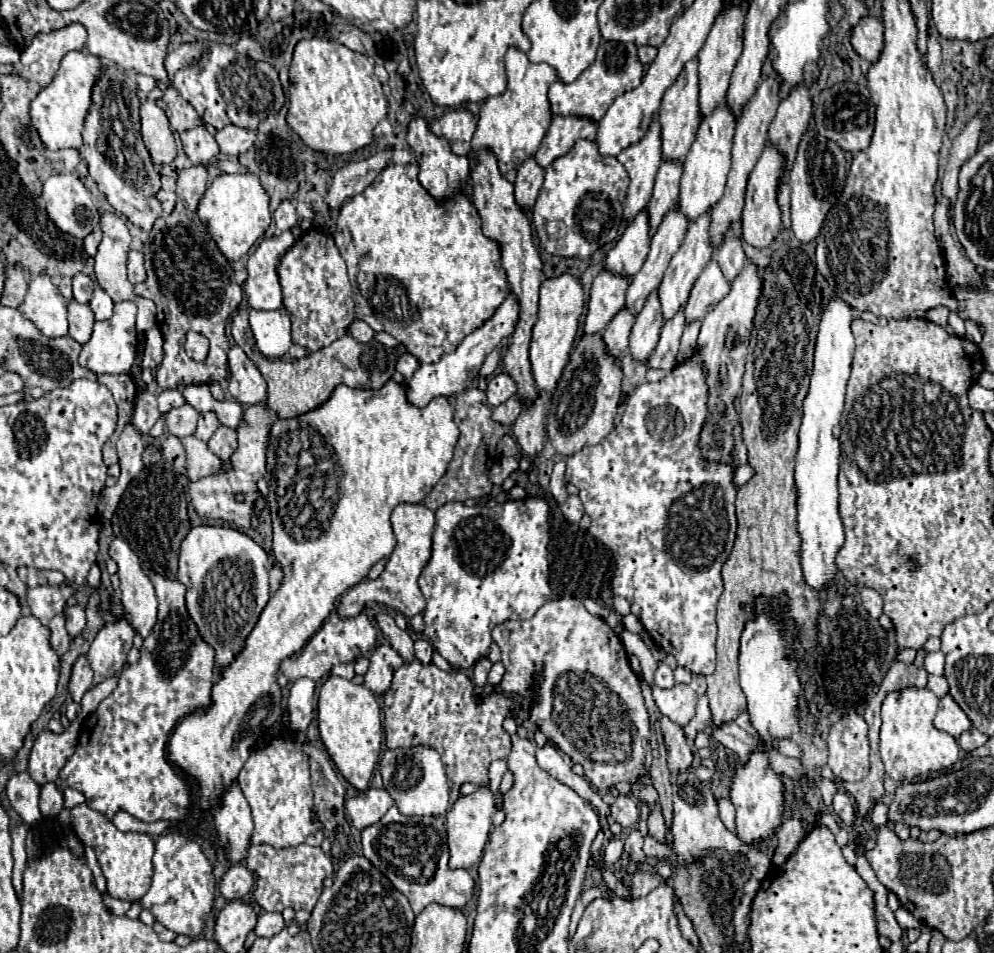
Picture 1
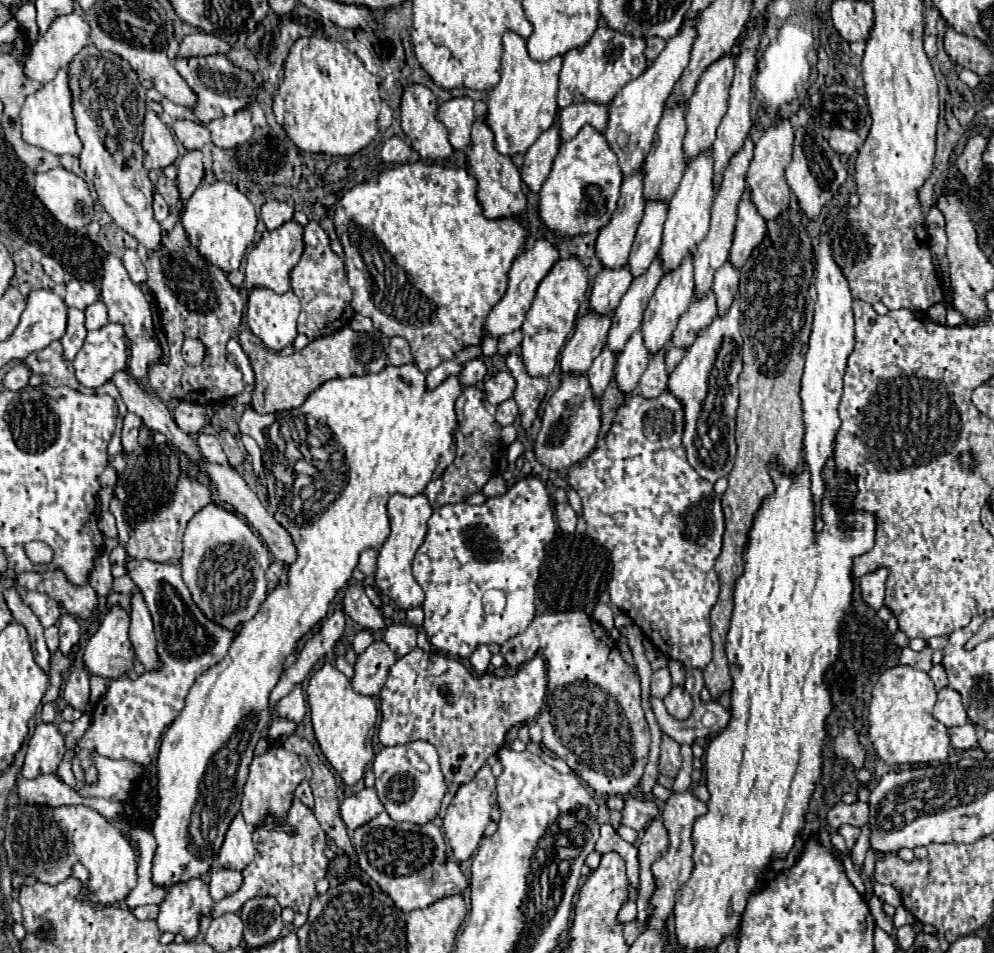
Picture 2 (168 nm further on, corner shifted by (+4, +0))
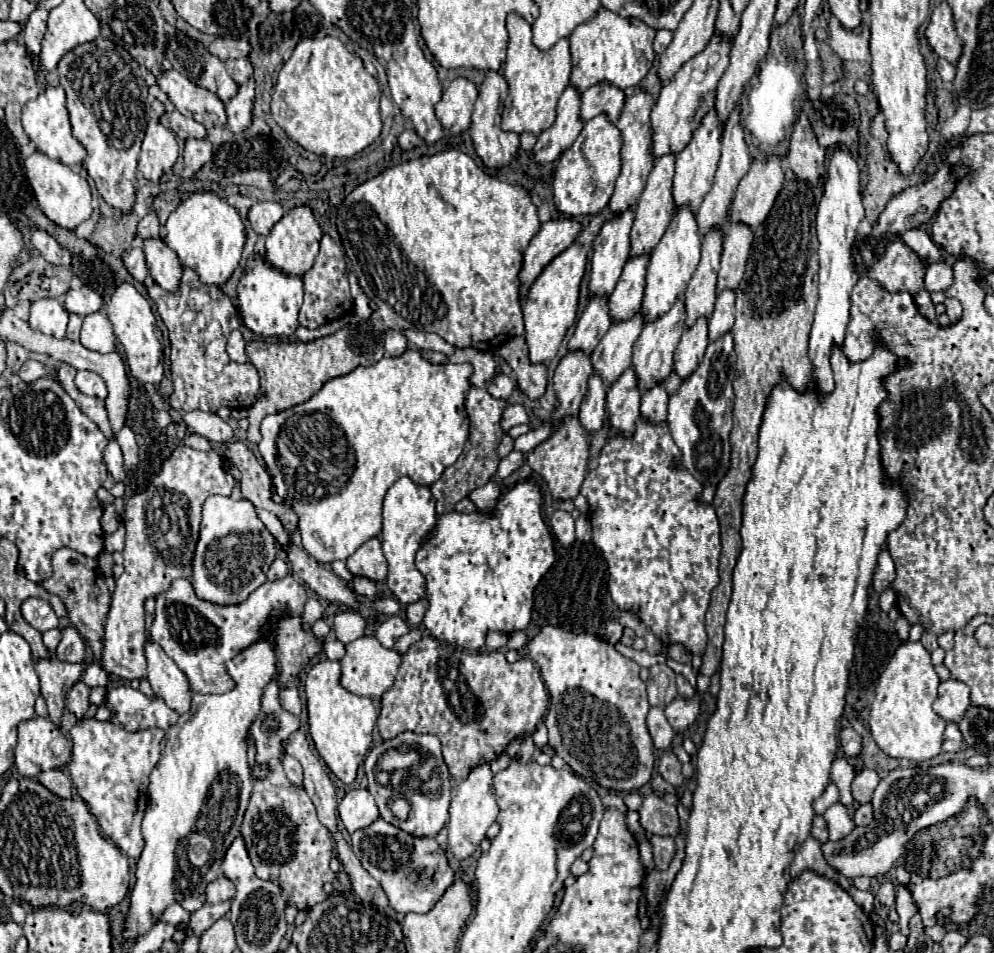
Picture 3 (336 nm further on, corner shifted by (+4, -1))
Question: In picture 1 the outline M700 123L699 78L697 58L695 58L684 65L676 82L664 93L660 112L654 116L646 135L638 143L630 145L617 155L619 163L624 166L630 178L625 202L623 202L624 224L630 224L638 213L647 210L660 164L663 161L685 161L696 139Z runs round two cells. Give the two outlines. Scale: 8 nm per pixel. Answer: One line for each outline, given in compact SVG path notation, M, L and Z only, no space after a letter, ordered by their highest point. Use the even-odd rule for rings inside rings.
M697 58L688 61L687 65L684 65L684 69L682 69L676 82L666 90L657 118L662 140L662 160L685 161L701 123Z
M654 116L646 135L617 155L619 163L624 166L630 178L623 202L624 224L630 224L638 213L648 208L655 177L663 163L661 145L660 125L657 116Z

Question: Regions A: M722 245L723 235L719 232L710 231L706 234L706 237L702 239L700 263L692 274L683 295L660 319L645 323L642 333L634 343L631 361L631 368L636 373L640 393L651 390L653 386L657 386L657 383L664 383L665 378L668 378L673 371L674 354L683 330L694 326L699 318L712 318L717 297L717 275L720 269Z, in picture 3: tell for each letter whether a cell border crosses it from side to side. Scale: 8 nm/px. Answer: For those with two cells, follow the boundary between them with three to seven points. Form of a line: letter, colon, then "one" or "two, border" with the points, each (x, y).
A: two, border (682, 296), (685, 312), (685, 328)

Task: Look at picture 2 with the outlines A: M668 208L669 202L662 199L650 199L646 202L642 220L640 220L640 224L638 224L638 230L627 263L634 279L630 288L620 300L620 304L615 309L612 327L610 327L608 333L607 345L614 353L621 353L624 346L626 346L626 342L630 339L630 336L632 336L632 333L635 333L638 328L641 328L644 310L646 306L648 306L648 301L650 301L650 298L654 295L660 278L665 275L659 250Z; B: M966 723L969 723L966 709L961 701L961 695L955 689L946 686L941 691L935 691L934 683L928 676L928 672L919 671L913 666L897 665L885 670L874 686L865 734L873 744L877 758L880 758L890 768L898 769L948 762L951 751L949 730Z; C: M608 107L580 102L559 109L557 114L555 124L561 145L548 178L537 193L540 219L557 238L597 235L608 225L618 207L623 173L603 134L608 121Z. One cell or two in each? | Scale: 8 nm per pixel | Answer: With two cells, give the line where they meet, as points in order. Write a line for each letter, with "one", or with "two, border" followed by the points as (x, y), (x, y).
A: two, border (658, 254), (647, 267), (634, 278)
B: two, border (937, 691), (932, 715), (948, 730)
C: two, border (602, 133), (591, 125), (586, 124), (572, 138), (561, 142)

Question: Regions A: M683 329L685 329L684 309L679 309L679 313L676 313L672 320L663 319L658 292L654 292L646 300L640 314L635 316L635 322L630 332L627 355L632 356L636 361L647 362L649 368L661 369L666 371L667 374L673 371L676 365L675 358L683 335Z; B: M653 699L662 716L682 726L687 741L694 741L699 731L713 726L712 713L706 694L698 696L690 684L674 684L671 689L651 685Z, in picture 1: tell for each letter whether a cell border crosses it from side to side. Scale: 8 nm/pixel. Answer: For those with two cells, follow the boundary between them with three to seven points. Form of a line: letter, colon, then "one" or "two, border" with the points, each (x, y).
A: two, border (665, 320), (661, 326), (658, 340), (647, 361)
B: two, border (699, 696), (693, 716), (682, 726)

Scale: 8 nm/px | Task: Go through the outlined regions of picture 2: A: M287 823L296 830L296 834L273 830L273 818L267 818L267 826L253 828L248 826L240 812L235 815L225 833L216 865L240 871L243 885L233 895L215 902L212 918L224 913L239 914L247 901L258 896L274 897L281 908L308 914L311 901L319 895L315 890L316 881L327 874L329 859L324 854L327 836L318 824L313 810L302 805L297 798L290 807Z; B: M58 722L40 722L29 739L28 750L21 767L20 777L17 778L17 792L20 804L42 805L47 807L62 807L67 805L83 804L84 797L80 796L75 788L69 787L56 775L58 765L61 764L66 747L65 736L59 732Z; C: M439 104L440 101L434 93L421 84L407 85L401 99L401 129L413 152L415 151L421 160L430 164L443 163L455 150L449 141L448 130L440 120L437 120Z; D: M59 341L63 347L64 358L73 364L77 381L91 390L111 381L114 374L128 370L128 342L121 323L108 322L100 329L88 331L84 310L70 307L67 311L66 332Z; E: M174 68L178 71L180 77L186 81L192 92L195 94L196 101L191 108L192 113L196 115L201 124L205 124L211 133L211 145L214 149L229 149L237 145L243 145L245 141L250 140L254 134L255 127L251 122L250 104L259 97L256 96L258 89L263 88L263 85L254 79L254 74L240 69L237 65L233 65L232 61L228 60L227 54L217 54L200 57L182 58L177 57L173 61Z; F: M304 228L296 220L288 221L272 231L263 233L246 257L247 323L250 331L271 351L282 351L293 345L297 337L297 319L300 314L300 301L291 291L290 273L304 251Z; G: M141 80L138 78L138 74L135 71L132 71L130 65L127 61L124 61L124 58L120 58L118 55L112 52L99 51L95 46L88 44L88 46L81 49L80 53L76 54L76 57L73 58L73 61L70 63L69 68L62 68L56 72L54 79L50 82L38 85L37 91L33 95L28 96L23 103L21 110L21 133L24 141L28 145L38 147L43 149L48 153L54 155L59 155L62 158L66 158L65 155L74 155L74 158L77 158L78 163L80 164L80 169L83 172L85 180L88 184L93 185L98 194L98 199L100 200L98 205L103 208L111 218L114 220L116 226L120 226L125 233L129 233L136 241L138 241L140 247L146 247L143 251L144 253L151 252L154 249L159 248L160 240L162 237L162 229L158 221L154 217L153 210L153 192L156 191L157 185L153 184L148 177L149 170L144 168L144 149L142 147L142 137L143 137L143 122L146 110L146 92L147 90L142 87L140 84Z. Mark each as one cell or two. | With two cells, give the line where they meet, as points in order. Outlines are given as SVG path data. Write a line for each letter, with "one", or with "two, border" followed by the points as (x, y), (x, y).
A: two, border (253, 828), (251, 839), (255, 852), (251, 861), (240, 871)
B: two, border (55, 774), (41, 773), (34, 778), (20, 776)
C: one
D: two, border (89, 331), (80, 347), (71, 362)
E: two, border (248, 108), (241, 108), (230, 115), (213, 118), (206, 125)
F: two, border (290, 290), (278, 293), (270, 288), (256, 287), (247, 293)
G: two, border (69, 68), (68, 88), (71, 92), (72, 116), (75, 131), (82, 143), (77, 157)

